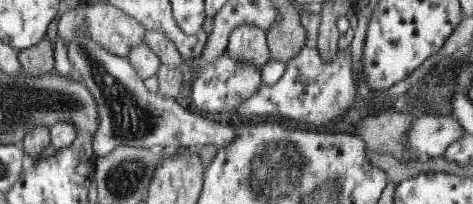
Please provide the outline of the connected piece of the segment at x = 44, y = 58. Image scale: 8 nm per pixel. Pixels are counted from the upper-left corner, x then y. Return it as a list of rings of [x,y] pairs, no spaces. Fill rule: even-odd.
[[[42,38],[38,45],[32,45],[28,49],[21,49],[17,56],[23,72],[30,76],[44,76],[55,66],[55,51],[49,38]]]

